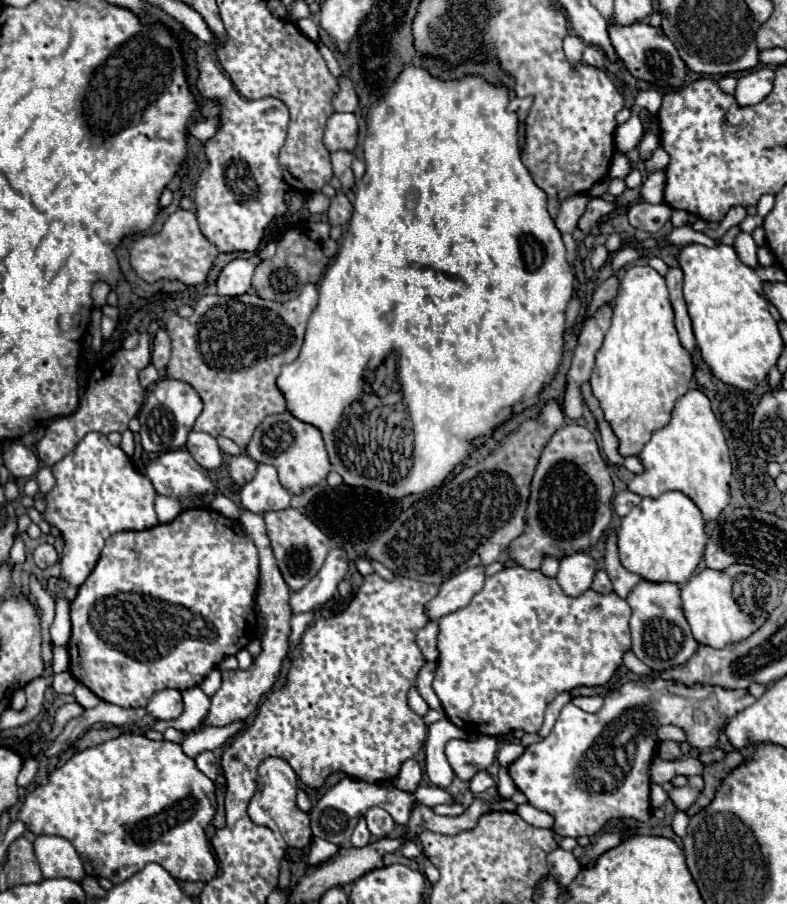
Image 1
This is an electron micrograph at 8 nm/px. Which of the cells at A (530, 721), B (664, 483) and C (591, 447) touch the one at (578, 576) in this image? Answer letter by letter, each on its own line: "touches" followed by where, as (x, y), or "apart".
A: touches (567, 594)
B: apart
C: touches (573, 554)

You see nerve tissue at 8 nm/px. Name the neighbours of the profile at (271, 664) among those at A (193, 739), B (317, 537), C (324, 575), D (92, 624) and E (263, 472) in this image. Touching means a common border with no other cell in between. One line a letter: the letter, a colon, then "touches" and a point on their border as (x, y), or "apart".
A: touches (225, 724)
B: touches (274, 556)
C: touches (289, 603)
D: touches (258, 558)
E: touches (252, 511)

